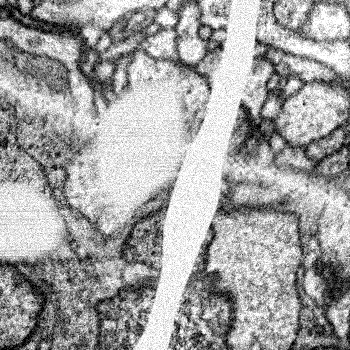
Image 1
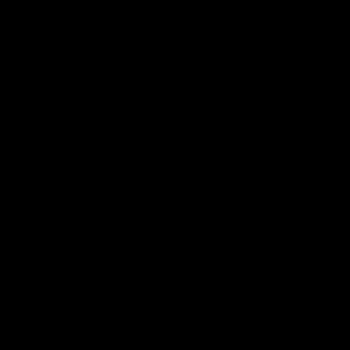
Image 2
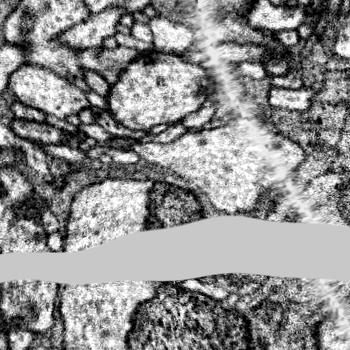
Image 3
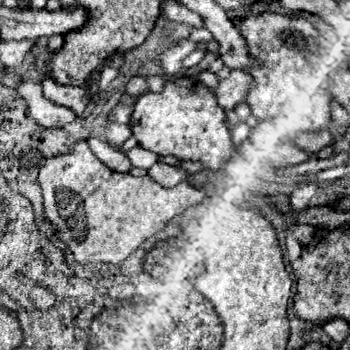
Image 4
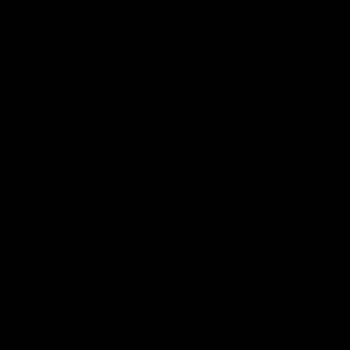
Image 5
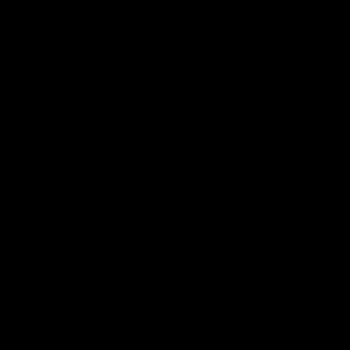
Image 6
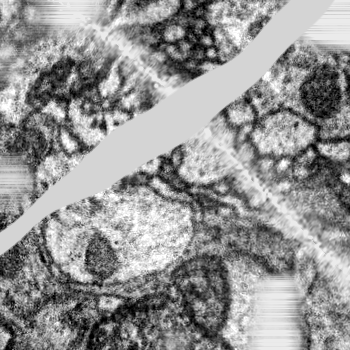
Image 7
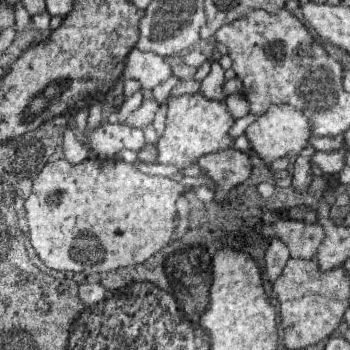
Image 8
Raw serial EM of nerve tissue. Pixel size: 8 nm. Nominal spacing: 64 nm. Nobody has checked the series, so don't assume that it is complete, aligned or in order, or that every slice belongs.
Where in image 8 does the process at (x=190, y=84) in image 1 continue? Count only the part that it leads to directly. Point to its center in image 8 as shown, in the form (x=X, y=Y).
(x=196, y=126)

